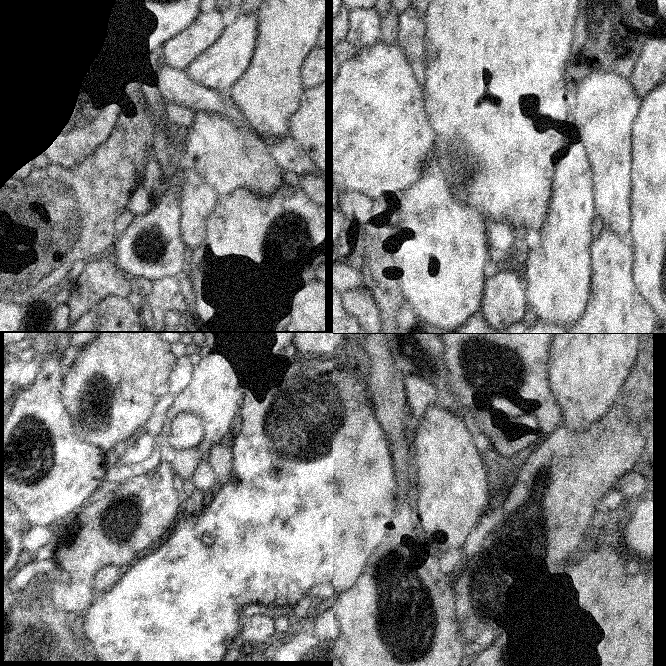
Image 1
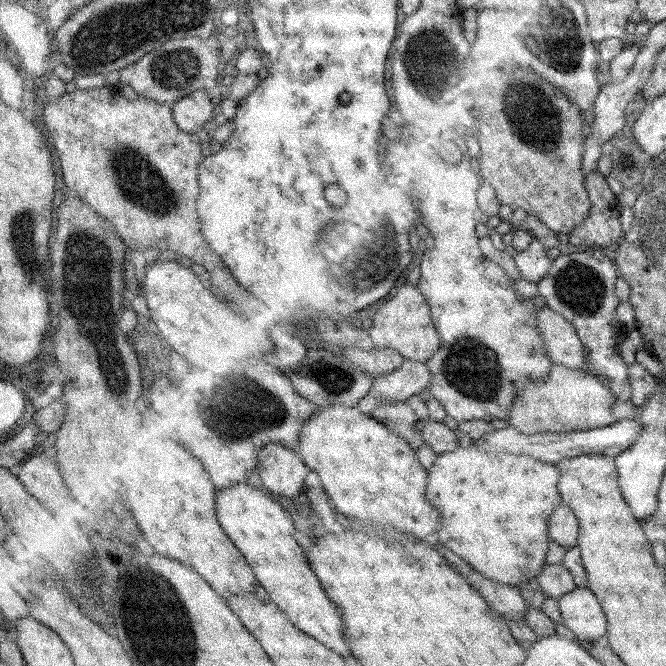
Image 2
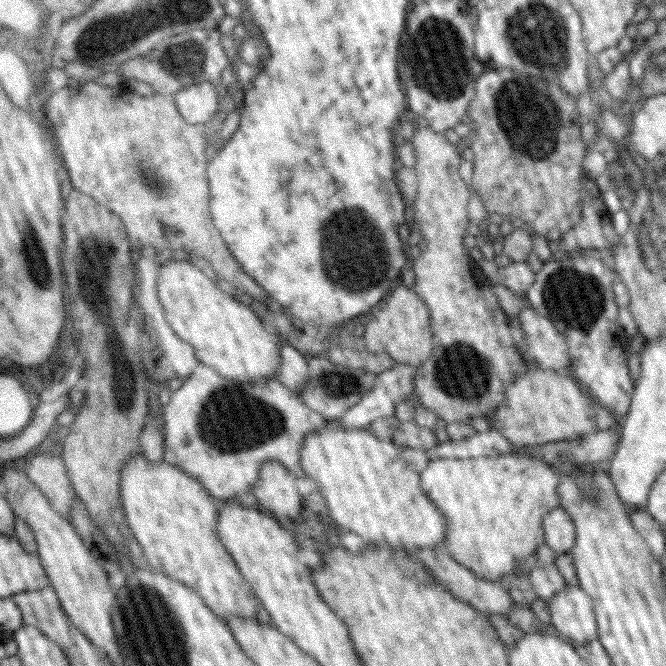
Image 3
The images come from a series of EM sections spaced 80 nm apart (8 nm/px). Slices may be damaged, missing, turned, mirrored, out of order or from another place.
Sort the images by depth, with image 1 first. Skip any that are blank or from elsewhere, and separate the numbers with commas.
1, 2, 3

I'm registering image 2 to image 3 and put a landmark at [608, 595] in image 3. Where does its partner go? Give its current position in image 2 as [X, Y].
[615, 587]

